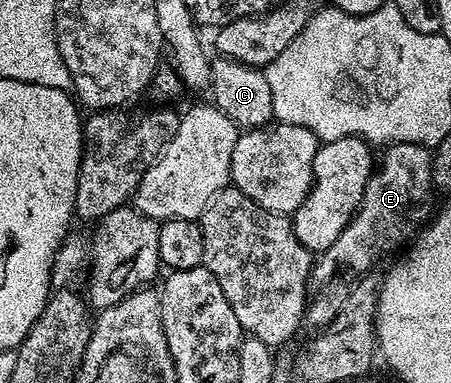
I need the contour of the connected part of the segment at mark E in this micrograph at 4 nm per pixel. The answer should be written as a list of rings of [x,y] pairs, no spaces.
[[[393,144],[384,152],[387,153],[383,160],[381,156],[372,172],[355,215],[347,223],[345,230],[341,230],[337,242],[333,242],[333,246],[329,246],[329,250],[314,261],[311,269],[312,281],[334,281],[338,268],[356,268],[357,273],[366,273],[372,267],[370,264],[382,252],[391,252],[399,247],[402,249],[432,215],[432,149],[425,148],[422,144]]]

